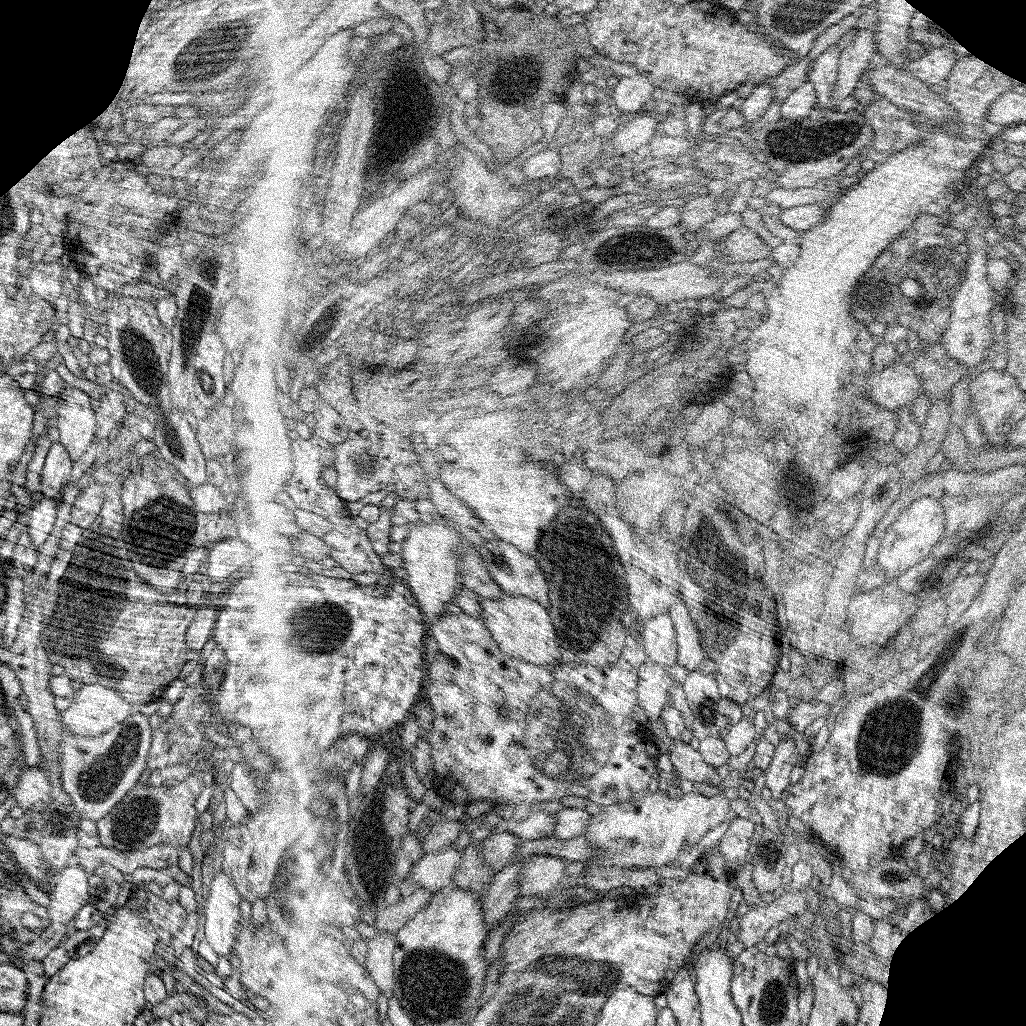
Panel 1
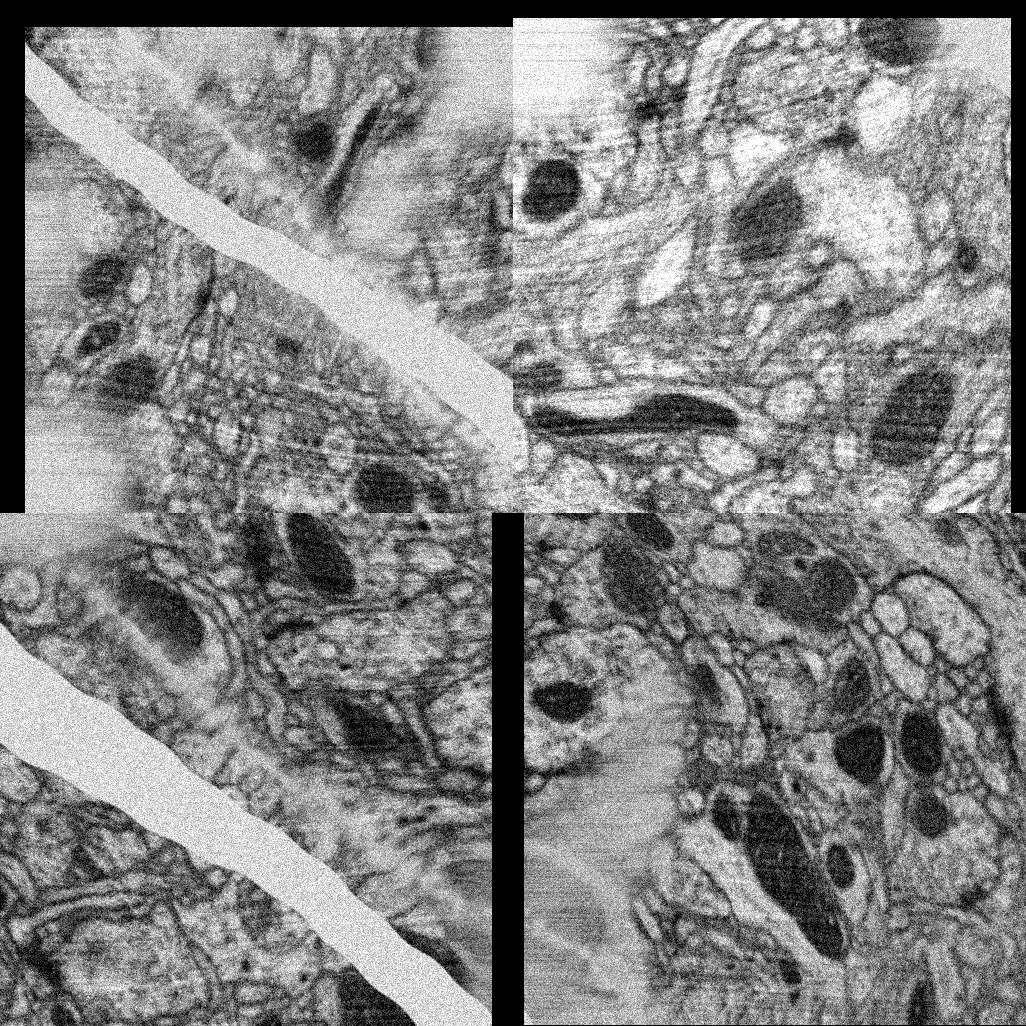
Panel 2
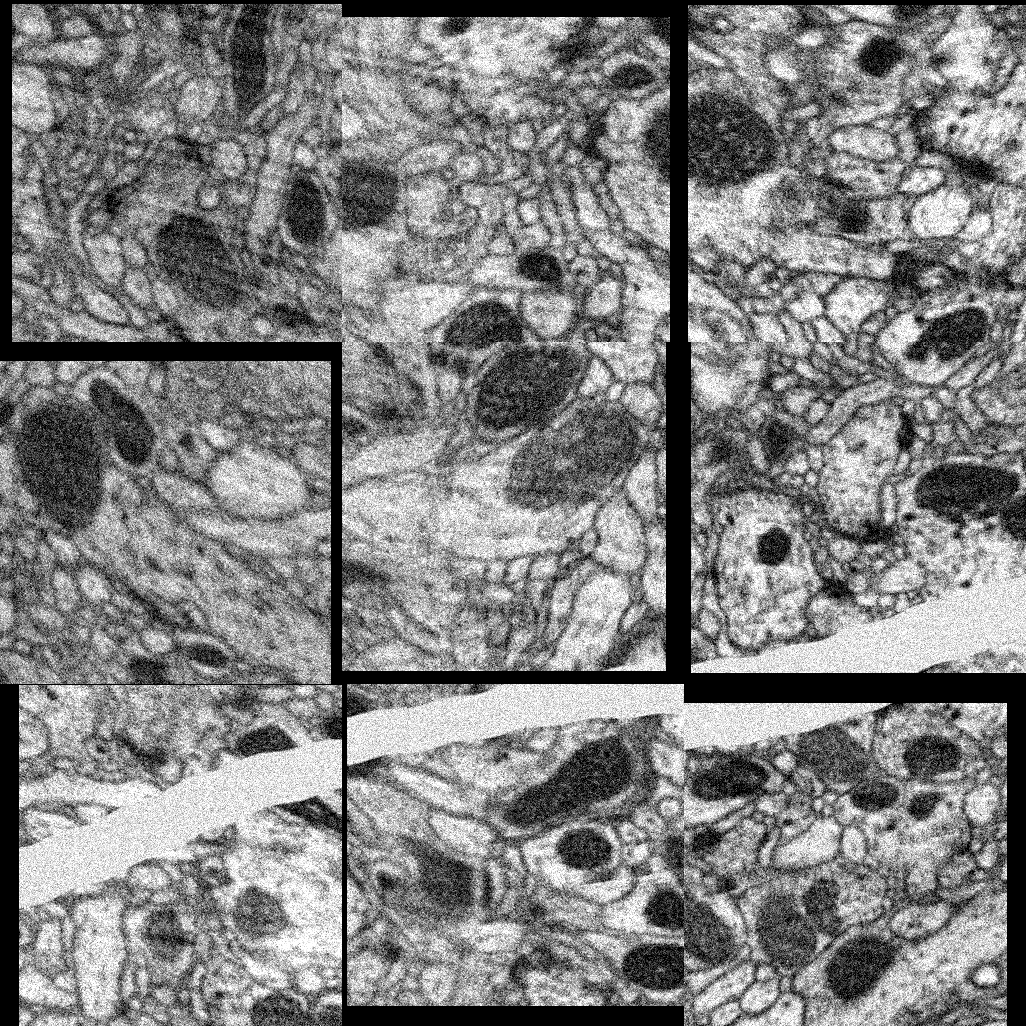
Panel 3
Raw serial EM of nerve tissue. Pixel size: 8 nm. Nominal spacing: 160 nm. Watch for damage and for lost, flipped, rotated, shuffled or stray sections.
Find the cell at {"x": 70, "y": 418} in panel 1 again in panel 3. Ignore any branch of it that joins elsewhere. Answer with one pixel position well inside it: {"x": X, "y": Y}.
{"x": 733, "y": 987}

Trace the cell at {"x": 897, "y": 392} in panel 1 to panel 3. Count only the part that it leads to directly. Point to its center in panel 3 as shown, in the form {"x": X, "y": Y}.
{"x": 229, "y": 158}

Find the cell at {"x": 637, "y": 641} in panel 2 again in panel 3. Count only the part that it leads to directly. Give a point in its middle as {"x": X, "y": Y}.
{"x": 766, "y": 569}

